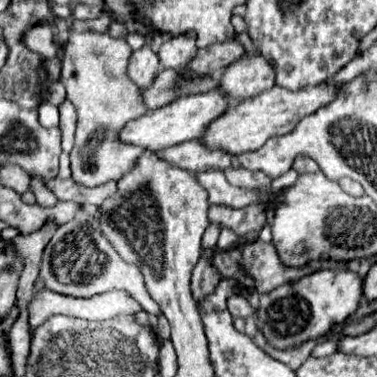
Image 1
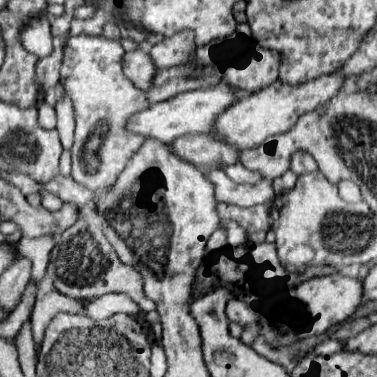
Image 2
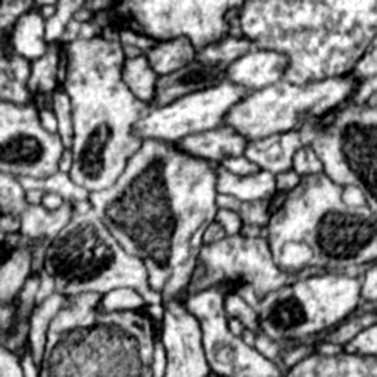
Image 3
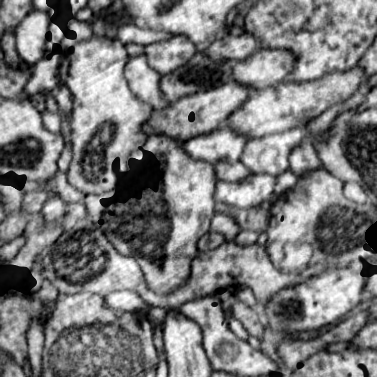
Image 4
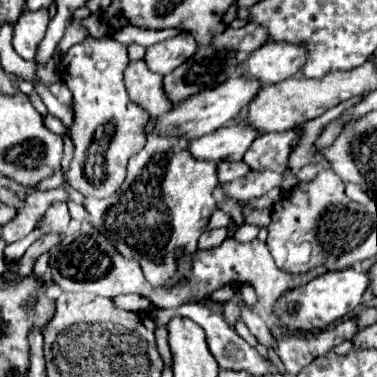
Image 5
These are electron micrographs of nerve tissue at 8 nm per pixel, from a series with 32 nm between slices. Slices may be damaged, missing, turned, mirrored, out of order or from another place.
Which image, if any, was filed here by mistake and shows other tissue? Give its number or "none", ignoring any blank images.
none

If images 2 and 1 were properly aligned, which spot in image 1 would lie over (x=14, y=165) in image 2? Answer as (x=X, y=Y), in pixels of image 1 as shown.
(x=13, y=163)

